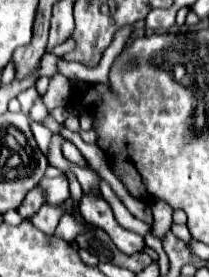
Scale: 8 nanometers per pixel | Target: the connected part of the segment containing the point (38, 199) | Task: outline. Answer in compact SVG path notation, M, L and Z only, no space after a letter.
M34 187L34 191L30 191L22 203L22 207L18 207L18 213L24 219L30 219L42 205L46 203L46 191L42 187Z

